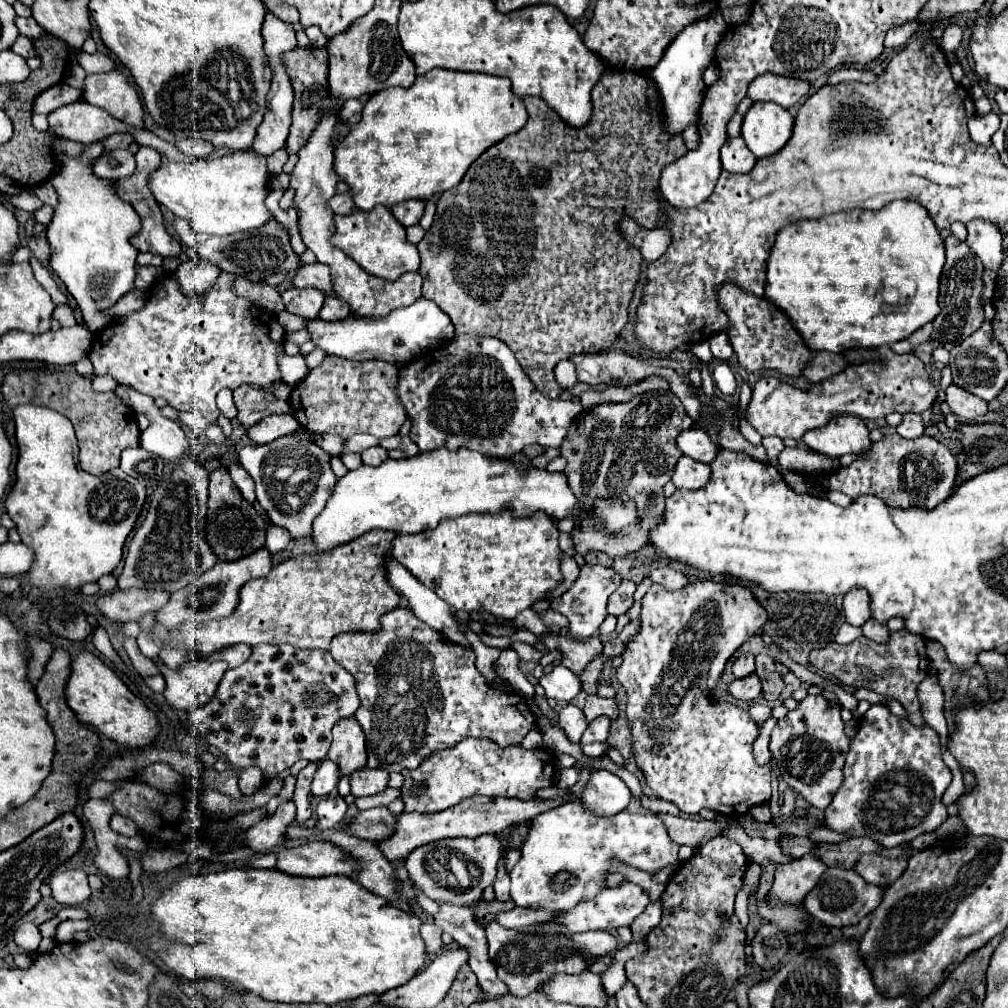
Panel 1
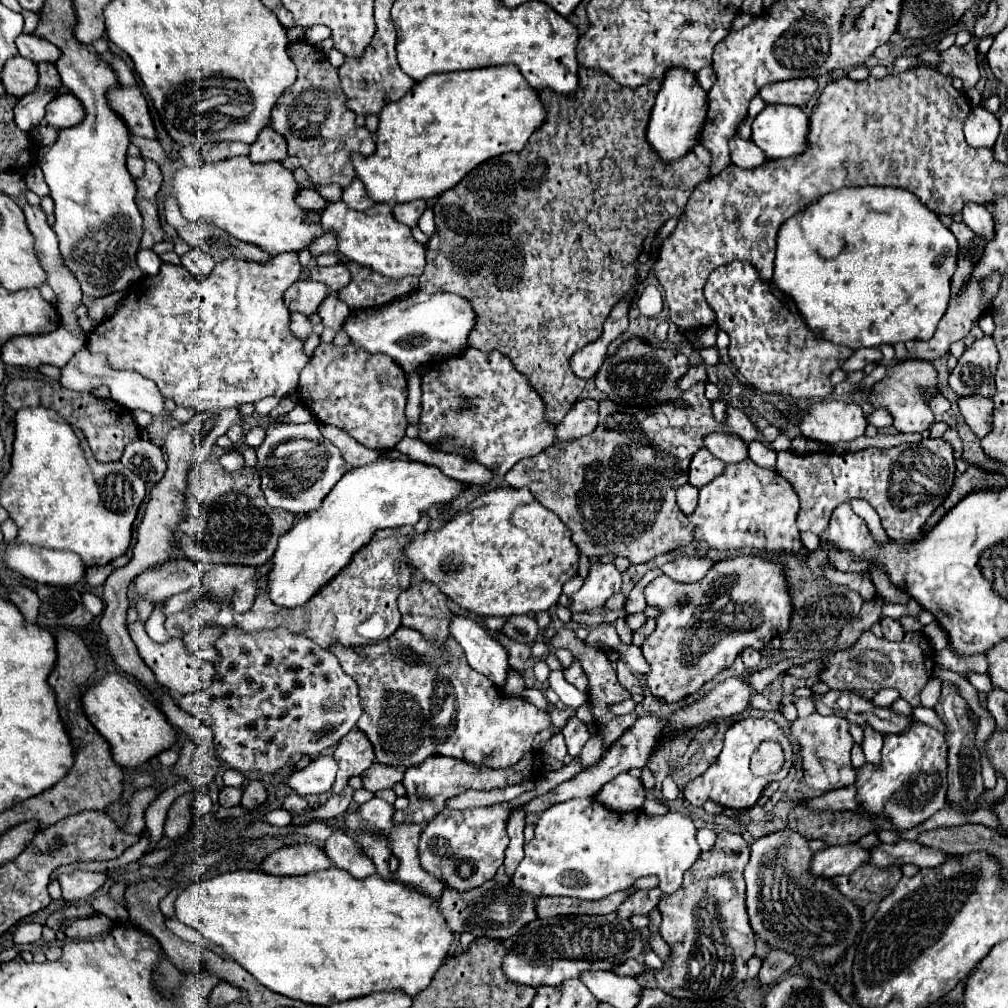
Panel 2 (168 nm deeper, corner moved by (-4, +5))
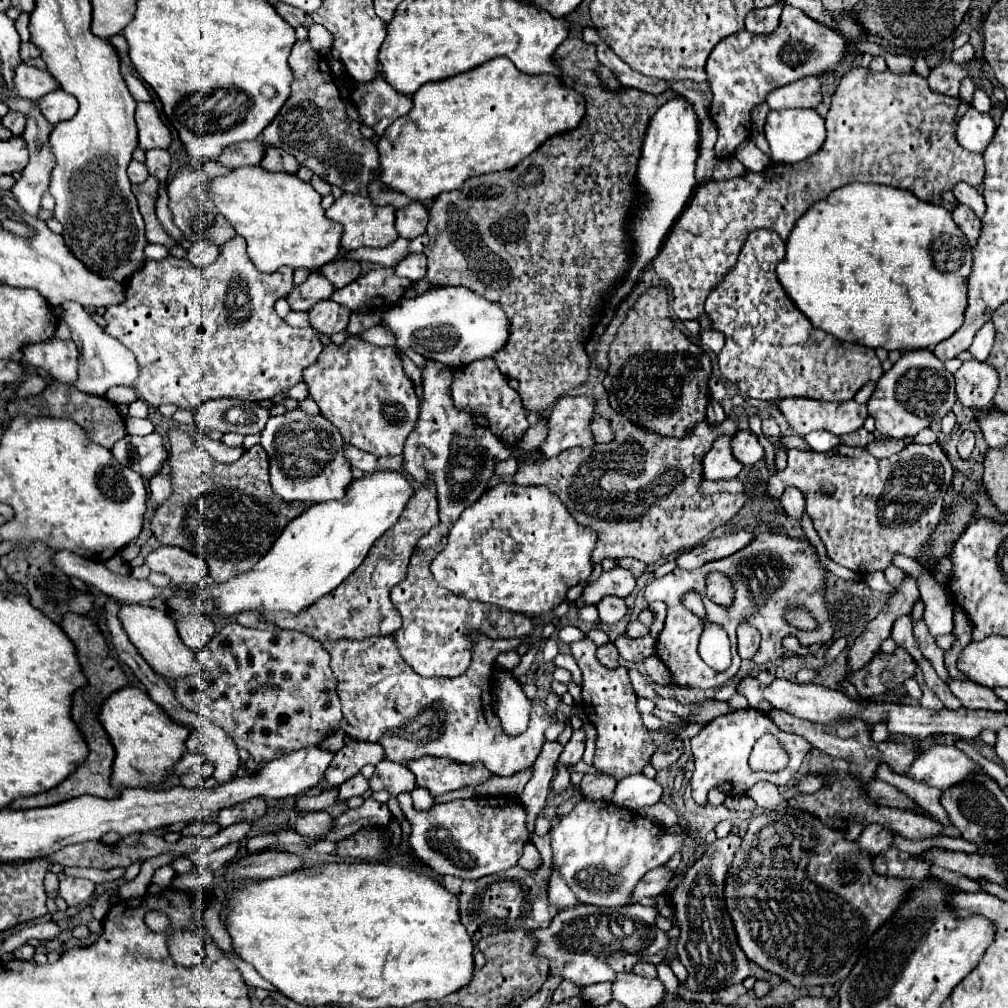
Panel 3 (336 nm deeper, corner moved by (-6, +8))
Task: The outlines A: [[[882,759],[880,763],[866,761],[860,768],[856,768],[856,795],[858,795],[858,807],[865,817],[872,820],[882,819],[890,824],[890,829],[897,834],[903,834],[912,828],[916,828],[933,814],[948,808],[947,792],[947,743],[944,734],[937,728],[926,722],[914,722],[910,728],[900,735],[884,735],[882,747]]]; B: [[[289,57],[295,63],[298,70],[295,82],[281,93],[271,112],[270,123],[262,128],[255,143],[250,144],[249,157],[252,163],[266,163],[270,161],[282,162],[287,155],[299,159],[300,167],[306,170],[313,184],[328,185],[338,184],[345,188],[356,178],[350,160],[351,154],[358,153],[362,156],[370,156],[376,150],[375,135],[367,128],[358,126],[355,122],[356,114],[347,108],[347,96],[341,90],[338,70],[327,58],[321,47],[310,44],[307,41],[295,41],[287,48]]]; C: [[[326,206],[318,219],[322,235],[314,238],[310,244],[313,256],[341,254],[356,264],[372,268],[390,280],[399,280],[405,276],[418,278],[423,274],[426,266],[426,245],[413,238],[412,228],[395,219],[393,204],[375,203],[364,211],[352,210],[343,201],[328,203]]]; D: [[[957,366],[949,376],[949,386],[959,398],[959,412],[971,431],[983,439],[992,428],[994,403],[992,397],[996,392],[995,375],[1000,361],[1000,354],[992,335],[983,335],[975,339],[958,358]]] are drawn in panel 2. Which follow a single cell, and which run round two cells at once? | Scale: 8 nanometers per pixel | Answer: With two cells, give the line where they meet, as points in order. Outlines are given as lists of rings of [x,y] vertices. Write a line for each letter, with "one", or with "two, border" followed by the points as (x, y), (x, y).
A: one
B: two, border (271, 123), (271, 126), (286, 142), (288, 154)
C: two, border (322, 229), (328, 228), (335, 233), (337, 249), (340, 253)
D: two, border (958, 397), (963, 395), (981, 395), (991, 398)

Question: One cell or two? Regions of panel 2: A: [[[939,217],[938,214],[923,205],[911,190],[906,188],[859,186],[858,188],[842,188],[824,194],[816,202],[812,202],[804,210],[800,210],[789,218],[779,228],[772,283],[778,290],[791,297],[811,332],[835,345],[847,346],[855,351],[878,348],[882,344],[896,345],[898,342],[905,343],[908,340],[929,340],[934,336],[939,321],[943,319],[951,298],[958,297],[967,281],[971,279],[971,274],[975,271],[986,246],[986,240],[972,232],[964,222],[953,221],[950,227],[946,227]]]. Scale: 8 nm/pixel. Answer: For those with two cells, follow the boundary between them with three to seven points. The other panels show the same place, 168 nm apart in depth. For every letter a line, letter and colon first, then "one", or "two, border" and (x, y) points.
A: two, border (949, 227), (958, 247), (956, 264), (949, 282), (951, 297)

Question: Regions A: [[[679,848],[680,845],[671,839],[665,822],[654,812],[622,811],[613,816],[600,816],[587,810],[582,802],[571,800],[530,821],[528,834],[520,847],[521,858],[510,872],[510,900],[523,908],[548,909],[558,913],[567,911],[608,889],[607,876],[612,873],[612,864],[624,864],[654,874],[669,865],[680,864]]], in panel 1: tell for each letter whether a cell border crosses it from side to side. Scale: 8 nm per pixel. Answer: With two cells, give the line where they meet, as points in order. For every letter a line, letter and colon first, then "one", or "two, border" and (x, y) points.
A: one

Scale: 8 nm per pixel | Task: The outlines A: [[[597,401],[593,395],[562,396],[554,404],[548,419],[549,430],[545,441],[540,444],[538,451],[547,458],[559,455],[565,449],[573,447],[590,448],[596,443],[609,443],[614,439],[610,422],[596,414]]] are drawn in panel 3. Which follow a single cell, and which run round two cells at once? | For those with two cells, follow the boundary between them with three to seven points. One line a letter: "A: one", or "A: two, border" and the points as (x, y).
A: two, border (596, 414), (589, 425), (595, 443)

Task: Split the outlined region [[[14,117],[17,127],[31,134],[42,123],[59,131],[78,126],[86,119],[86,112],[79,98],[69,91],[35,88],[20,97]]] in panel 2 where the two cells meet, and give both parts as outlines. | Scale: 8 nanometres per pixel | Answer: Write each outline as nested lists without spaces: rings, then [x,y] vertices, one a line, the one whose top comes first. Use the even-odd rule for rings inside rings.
[[[35,88],[33,92],[29,92],[29,95],[20,97],[14,108],[17,127],[31,134],[37,126],[44,123],[47,105],[60,92],[47,88]]]
[[[61,90],[60,94],[47,105],[44,123],[60,131],[78,126],[85,119],[85,108],[79,98],[69,91]]]

